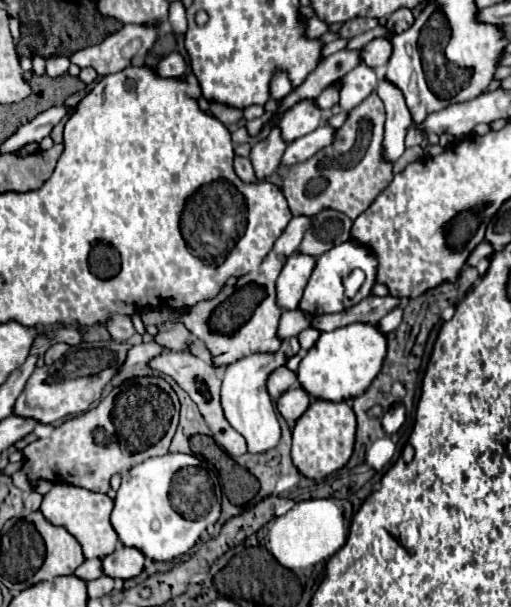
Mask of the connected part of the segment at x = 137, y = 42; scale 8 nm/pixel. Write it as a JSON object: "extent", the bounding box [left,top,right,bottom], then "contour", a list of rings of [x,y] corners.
{"extent":[70,24,160,76],"contour":[[[126,24],[126,26],[120,28],[118,32],[110,34],[104,42],[70,54],[70,62],[76,64],[76,66],[80,66],[80,68],[90,66],[90,68],[94,68],[100,76],[114,74],[114,72],[118,72],[118,70],[124,70],[124,68],[130,66],[130,64],[144,64],[150,48],[152,48],[154,42],[158,40],[158,34],[160,34],[160,26],[158,26],[158,24]]]}

